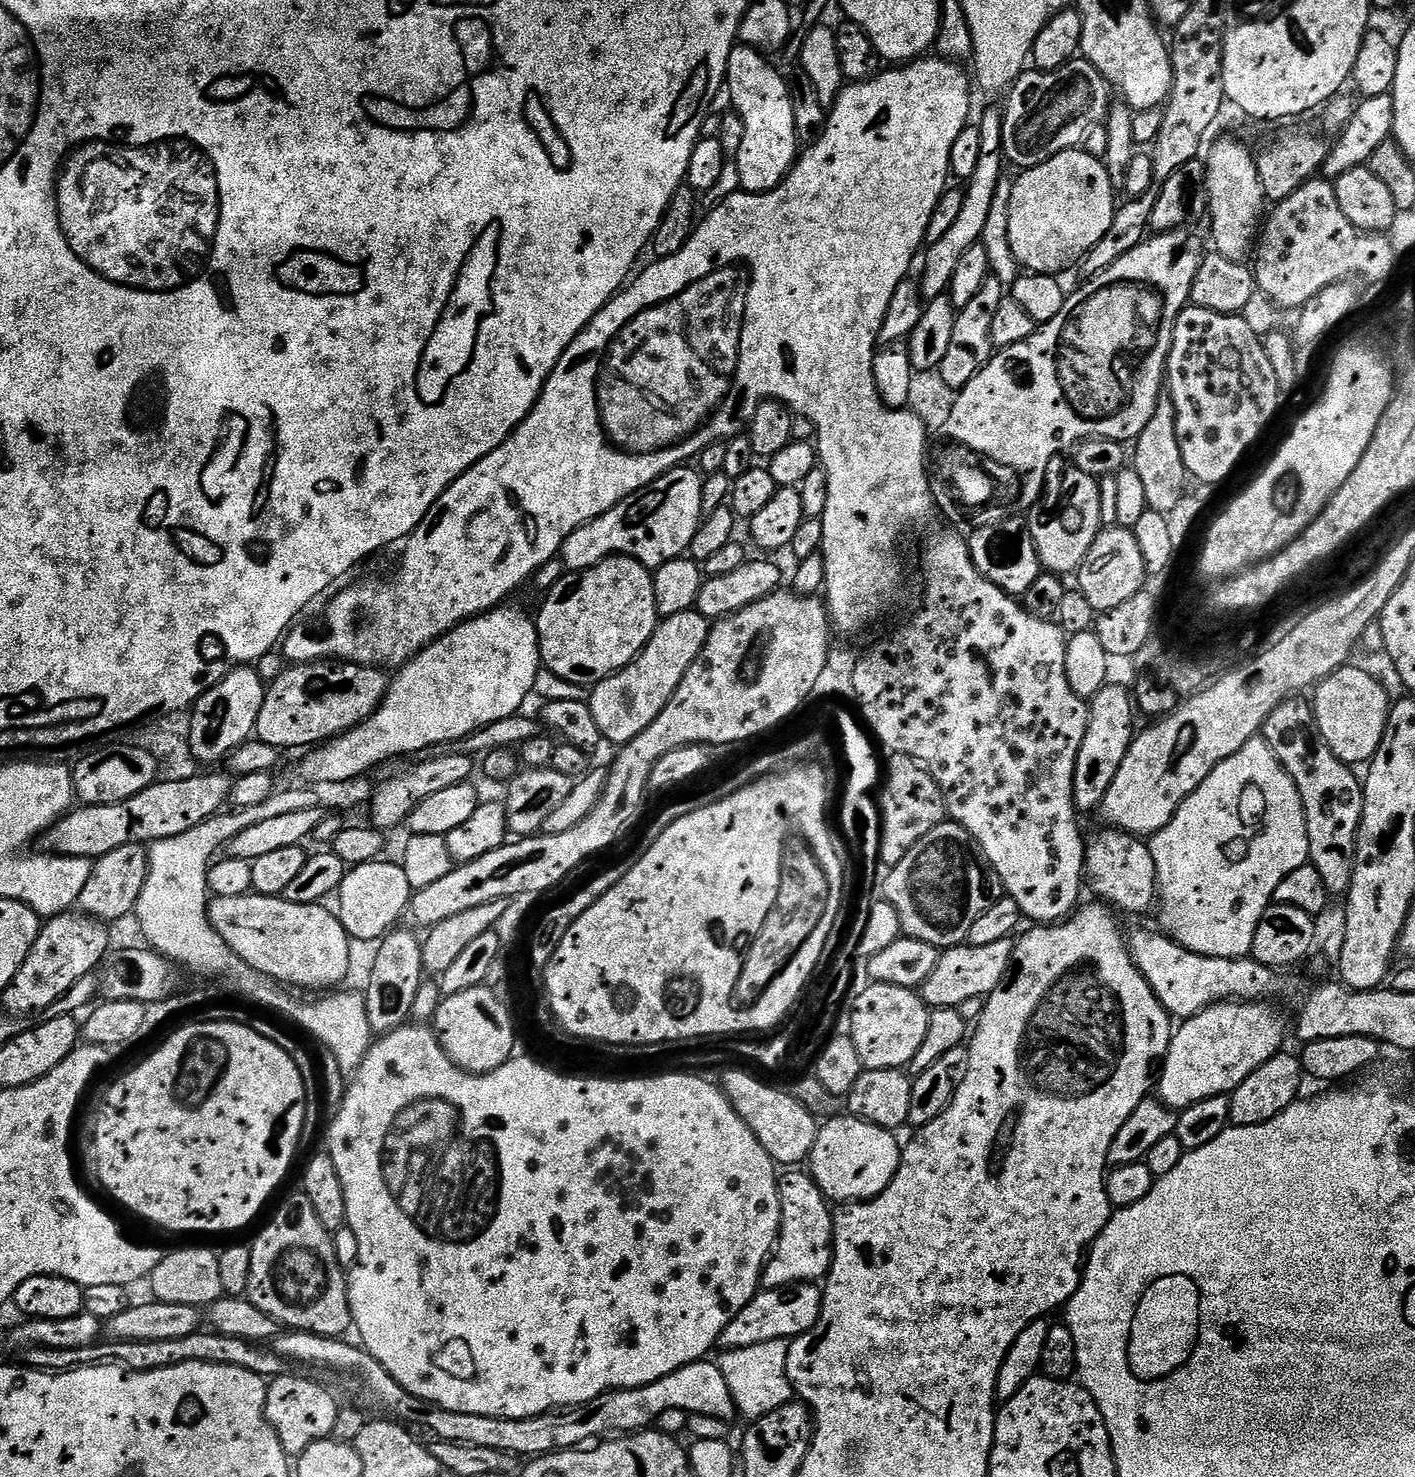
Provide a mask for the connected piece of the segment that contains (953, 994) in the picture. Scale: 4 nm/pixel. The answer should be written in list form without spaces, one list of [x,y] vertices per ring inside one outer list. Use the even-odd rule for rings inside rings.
[[[1011,939],[990,942],[990,946],[961,946],[945,948],[940,953],[938,966],[934,966],[934,974],[926,978],[922,989],[925,1004],[933,1008],[959,1008],[962,1002],[970,1002],[970,998],[987,998],[1004,980],[1006,970],[1012,961]]]

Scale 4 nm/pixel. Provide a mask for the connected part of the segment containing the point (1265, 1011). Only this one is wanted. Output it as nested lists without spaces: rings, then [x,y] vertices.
[[[1226,1000],[1223,1004],[1211,1004],[1198,1015],[1183,1021],[1173,1031],[1168,1053],[1164,1055],[1158,1072],[1159,1100],[1170,1109],[1183,1110],[1206,1098],[1231,1094],[1239,1084],[1246,1082],[1246,1078],[1250,1078],[1250,1074],[1254,1074],[1254,1070],[1258,1070],[1258,1066],[1262,1066],[1262,1062],[1270,1062],[1270,1058],[1277,1056],[1285,1047],[1288,1024],[1283,1014],[1268,1004],[1271,1003]]]

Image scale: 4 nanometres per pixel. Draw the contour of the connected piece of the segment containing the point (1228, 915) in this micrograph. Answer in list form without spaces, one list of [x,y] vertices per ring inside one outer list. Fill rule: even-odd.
[[[1257,738],[1246,742],[1238,754],[1226,758],[1217,766],[1178,806],[1174,818],[1162,831],[1151,837],[1150,847],[1154,866],[1156,867],[1156,887],[1158,889],[1158,912],[1160,908],[1160,924],[1163,935],[1169,936],[1176,943],[1182,945],[1186,950],[1190,950],[1199,956],[1209,956],[1210,958],[1230,958],[1231,960],[1245,959],[1251,953],[1254,946],[1254,930],[1258,930],[1258,922],[1262,922],[1262,914],[1274,902],[1274,890],[1278,890],[1282,878],[1286,874],[1294,874],[1298,866],[1309,863],[1308,859],[1308,835],[1306,834],[1306,818],[1304,817],[1304,807],[1302,798],[1298,794],[1298,786],[1294,786],[1294,778],[1278,762],[1278,758],[1269,750],[1268,744],[1262,738]]]

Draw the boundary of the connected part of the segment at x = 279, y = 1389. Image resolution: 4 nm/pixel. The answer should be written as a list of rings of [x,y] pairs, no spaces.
[[[296,1375],[277,1376],[268,1384],[264,1411],[270,1426],[278,1434],[278,1442],[282,1442],[285,1452],[292,1458],[299,1458],[314,1442],[329,1439],[341,1409],[322,1385]]]

